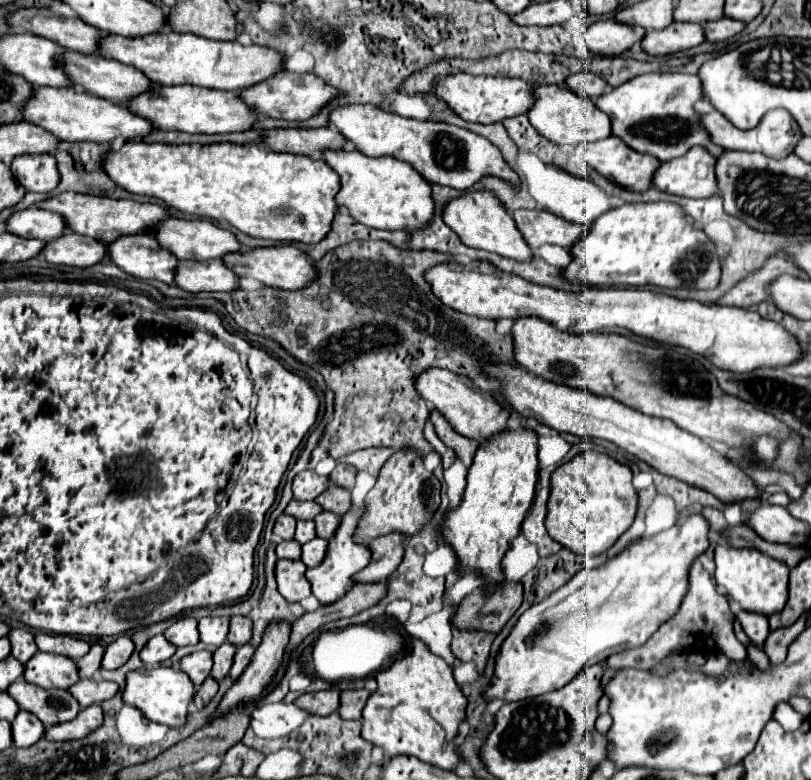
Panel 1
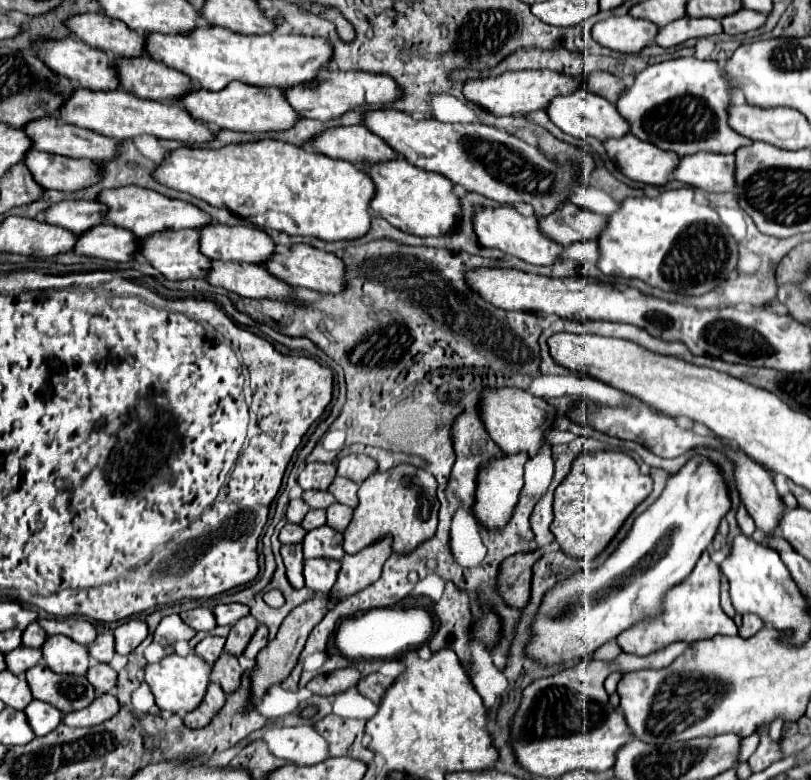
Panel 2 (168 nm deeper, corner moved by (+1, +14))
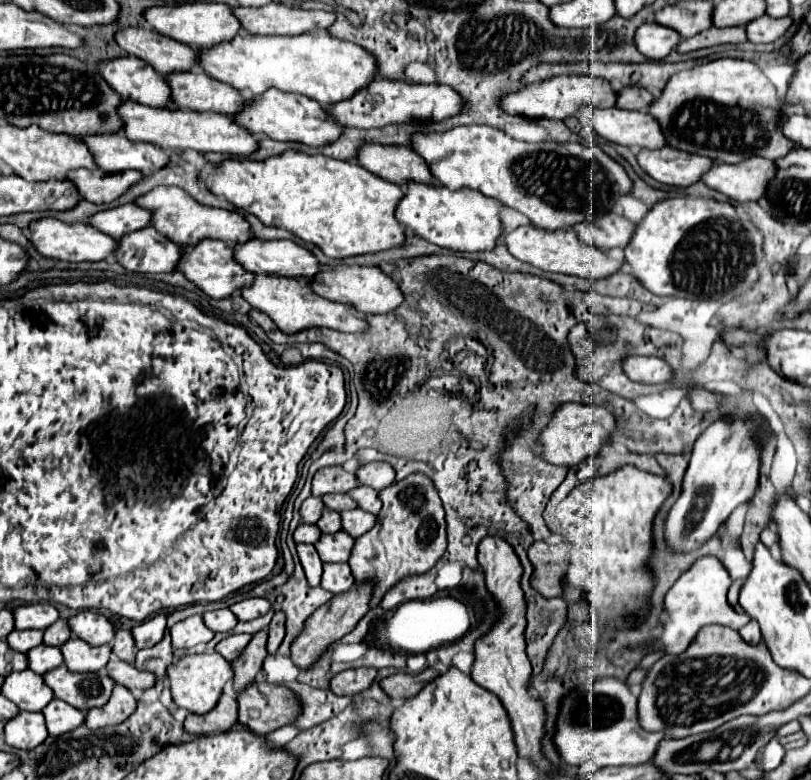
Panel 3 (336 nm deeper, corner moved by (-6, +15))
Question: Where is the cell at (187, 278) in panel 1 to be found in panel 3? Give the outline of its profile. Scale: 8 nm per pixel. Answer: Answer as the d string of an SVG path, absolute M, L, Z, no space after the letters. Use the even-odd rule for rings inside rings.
M255 275L255 283L243 289L243 297L247 299L251 307L267 313L277 323L277 327L287 335L293 335L311 327L321 327L321 329L327 327L327 329L335 329L341 333L365 333L367 331L367 321L361 319L357 313L353 313L347 305L319 297L317 293L313 293L311 287L307 289L307 285L301 281L291 281L291 279L275 277L275 275L269 275L269 277Z

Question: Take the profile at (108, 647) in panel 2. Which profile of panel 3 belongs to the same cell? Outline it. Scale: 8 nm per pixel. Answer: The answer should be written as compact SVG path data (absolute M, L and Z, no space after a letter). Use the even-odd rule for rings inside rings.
M121 629L121 631L115 633L113 653L115 653L119 659L123 659L123 661L129 661L129 663L135 661L137 649L135 649L135 639L133 639L133 635L131 635L129 629Z

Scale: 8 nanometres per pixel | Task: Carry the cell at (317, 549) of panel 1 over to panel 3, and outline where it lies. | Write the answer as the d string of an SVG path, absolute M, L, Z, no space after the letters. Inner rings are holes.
M339 531L335 535L321 535L319 543L315 543L319 557L325 563L345 563L351 557L353 545L355 539L345 531Z

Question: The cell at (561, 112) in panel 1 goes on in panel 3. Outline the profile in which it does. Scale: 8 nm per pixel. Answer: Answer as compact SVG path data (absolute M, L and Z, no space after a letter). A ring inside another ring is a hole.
M583 107L579 111L579 121L583 127L595 129L603 139L625 145L625 147L637 147L637 149L661 149L667 143L663 141L663 133L659 129L659 123L645 111L623 111L623 109L595 109L595 107Z

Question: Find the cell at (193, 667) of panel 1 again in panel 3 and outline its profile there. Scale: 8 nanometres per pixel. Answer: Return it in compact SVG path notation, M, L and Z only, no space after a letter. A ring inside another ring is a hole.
M229 635L215 649L231 663L231 661L235 661L235 657L239 657L239 653L243 653L243 649L247 647L249 641L251 641L251 635Z

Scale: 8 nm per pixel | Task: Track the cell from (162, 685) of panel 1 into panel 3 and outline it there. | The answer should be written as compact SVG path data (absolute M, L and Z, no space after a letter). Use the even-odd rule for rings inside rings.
M201 653L201 655L187 655L177 665L171 665L167 669L167 677L171 681L171 693L175 703L187 709L189 713L203 715L217 705L225 683L233 679L233 669L231 663L219 653Z

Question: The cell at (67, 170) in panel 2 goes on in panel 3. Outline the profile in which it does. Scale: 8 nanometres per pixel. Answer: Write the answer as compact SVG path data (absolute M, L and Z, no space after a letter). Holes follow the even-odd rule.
M77 169L69 175L69 179L77 185L83 199L91 203L113 203L123 193L127 193L137 181L141 181L139 171L119 171L119 173L105 173L105 171L87 171Z

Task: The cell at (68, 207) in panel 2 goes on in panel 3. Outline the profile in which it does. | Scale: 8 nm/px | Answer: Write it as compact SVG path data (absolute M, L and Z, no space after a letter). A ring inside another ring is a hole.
M121 205L115 209L107 209L101 213L95 213L89 223L97 227L99 231L121 239L127 233L145 229L151 225L151 211L143 209L139 205Z

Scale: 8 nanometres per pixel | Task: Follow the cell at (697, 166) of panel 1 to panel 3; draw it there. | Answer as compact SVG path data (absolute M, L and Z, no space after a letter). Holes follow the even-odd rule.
M751 157L741 163L715 163L703 183L735 201L759 201L767 193L767 185L775 177L775 161Z

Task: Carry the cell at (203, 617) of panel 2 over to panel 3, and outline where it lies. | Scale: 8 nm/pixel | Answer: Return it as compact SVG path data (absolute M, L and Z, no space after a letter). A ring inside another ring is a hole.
M219 609L219 611L209 611L203 615L205 625L213 631L231 631L239 619L231 613L231 609Z

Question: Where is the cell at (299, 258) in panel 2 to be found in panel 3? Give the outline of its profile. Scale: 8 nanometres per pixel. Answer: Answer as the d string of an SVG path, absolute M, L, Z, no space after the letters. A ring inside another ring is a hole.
M339 265L333 271L319 271L315 281L311 283L317 295L345 303L355 307L359 313L371 313L371 315L383 315L395 311L403 303L403 293L399 285L385 275L379 267L363 267L363 265Z

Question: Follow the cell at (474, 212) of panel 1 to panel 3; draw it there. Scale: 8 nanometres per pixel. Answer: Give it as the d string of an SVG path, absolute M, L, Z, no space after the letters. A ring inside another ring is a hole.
M533 225L517 227L511 233L505 233L505 245L507 245L509 253L523 263L539 267L543 271L575 275L575 277L583 277L583 279L589 279L589 281L599 281L599 279L611 277L621 269L619 261L609 259L597 247L591 247L591 245L579 241L579 237L573 233L573 229L551 233L551 231L541 231Z

